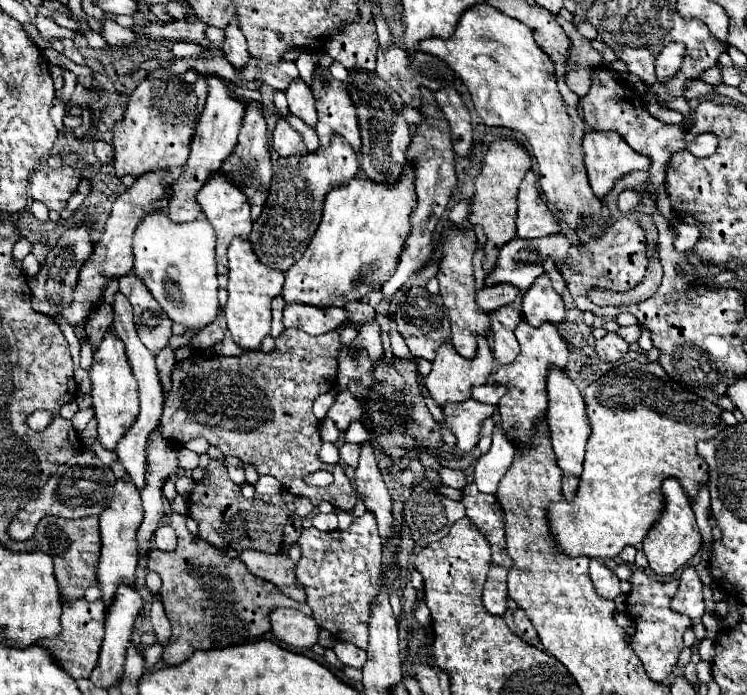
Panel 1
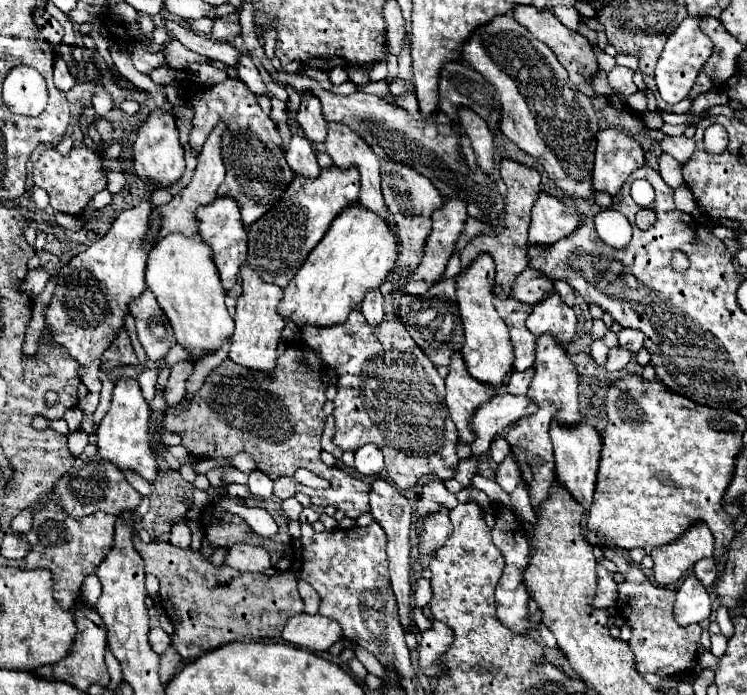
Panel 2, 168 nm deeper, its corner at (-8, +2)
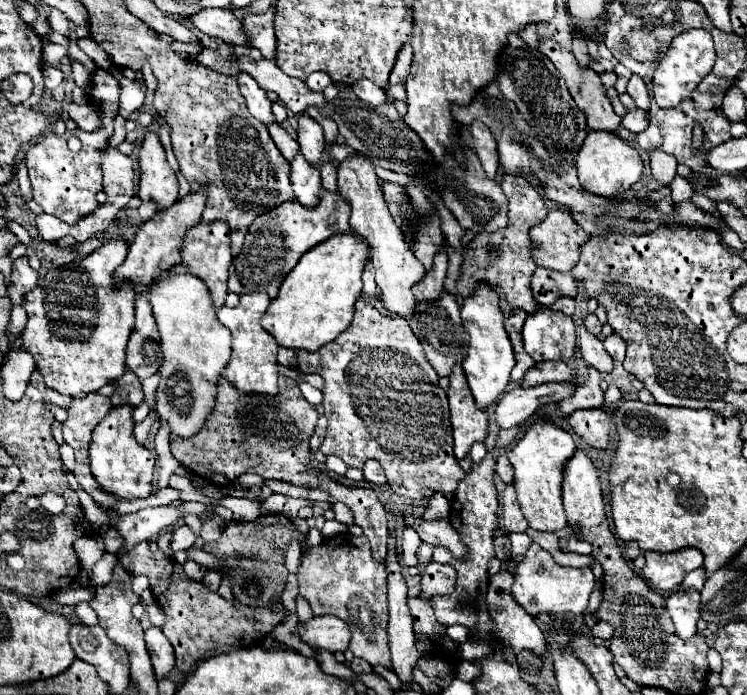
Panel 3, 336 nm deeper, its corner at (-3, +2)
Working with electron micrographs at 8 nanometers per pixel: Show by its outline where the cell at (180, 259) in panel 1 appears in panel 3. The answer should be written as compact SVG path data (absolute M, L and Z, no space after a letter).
M163 274L161 280L153 282L147 296L153 306L163 352L155 412L161 422L169 424L171 434L187 440L203 428L215 406L217 382L231 358L231 332L217 320L211 294L197 276L177 274L167 280Z

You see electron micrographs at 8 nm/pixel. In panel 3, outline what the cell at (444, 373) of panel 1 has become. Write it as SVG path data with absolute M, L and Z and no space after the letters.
M461 364L453 366L453 374L449 376L451 386L447 390L449 408L451 408L451 426L455 438L455 456L457 460L465 458L475 442L487 440L487 412L475 406L473 394L467 386L465 372Z

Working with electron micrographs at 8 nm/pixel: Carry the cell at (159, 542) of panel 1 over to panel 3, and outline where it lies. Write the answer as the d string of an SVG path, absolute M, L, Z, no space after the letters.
M177 526L173 530L173 538L171 538L171 548L173 552L179 552L179 550L189 550L193 544L195 544L197 536L191 532L189 526Z

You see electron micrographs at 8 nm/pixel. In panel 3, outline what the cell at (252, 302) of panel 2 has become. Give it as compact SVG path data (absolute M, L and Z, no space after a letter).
M249 292L249 294L241 294L239 306L235 308L223 306L217 310L219 322L223 322L233 334L233 354L223 376L243 394L269 394L269 396L279 394L279 388L277 388L277 378L279 378L277 348L279 346L267 332L263 332L259 324L269 302L271 300L267 298L265 292Z

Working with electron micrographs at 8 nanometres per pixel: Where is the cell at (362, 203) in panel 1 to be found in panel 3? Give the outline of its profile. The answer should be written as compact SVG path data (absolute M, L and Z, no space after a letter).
M355 234L331 236L323 244L311 248L303 260L283 280L277 298L261 318L261 326L283 348L315 352L323 344L333 342L345 332L353 320L355 302L361 296L361 272L369 258L369 248Z

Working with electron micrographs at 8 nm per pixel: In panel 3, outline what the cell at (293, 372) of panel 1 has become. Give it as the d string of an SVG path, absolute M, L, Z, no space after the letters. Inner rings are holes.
M279 376L279 384L283 388L291 388L291 398L281 392L277 398L271 396L255 396L255 394L239 394L225 378L219 380L219 392L215 408L205 424L205 428L189 438L179 440L177 436L171 436L171 452L179 464L189 468L195 476L201 476L209 480L215 486L231 484L241 474L253 472L261 478L273 478L283 480L295 486L311 486L329 492L335 500L345 502L353 514L355 522L363 528L363 534L371 542L373 558L385 564L387 558L387 516L383 504L377 500L375 492L369 488L349 488L341 486L339 482L331 480L329 476L313 470L311 466L311 450L309 450L309 438L317 424L317 412L315 406L311 406L297 384L289 380L287 376ZM287 396L287 398L285 398ZM257 410L257 416L255 416ZM315 472L315 474L313 474Z

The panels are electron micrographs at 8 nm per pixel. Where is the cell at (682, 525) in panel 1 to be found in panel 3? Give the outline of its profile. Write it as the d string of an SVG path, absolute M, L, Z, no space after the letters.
M683 548L671 554L645 552L647 564L643 566L643 576L655 584L659 590L675 590L683 582L685 574L701 568L703 554L697 548Z

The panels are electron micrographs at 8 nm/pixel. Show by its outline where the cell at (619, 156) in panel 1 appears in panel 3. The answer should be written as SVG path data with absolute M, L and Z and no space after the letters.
M589 132L583 140L583 146L577 152L577 170L579 170L579 182L583 190L591 194L599 194L605 198L619 196L621 192L627 192L643 172L643 162L633 146L629 146L625 140L621 140L613 132Z

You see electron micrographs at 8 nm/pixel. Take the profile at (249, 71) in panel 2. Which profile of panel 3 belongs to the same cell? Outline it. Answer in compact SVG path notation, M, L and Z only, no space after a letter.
M247 72L237 74L237 80L239 80L239 90L247 100L247 108L251 112L251 116L255 116L255 120L259 120L263 124L275 122L275 116L271 112L271 102L267 98L265 90Z

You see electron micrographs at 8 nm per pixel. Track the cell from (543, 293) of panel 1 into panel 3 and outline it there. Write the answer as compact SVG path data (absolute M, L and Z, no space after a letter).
M541 306L523 326L525 350L535 362L569 360L575 354L575 324L563 312Z

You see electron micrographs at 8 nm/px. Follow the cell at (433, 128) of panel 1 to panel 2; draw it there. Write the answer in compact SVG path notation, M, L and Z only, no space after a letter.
M458 196L444 200L440 210L432 214L432 232L424 242L424 256L422 256L418 268L408 276L408 282L404 284L402 292L406 292L406 294L424 294L432 286L432 282L442 276L442 272L446 268L446 262L454 252L454 244L456 244L458 236L464 230L464 220L466 218L468 218L468 212L466 212L464 200L460 200Z

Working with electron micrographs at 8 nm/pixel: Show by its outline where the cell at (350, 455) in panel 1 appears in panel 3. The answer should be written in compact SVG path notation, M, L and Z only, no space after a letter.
M367 460L363 466L363 472L365 472L365 480L369 480L371 484L387 484L385 472L377 460Z

